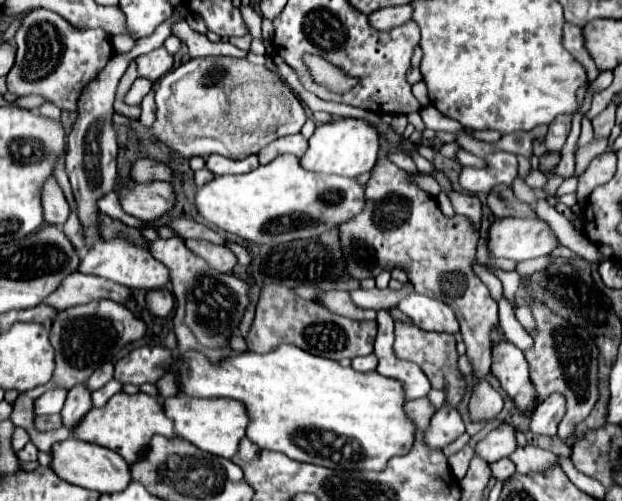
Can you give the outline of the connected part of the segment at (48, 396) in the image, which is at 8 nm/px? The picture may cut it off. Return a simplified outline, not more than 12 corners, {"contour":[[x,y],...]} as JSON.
{"contour":[[54,388],[34,402],[36,416],[60,414],[66,390]]}

